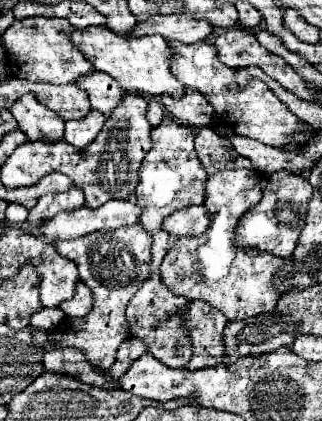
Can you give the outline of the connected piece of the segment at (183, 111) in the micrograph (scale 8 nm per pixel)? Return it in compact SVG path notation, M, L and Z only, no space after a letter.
M185 86L181 100L175 100L171 96L161 96L161 102L173 118L181 118L185 124L189 124L193 128L205 128L205 126L213 124L213 118L215 118L213 106L205 100L205 96L201 96L201 92L197 92L193 88Z

